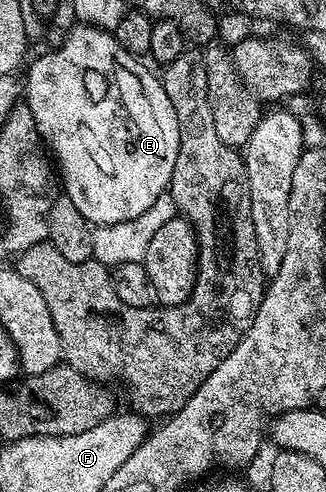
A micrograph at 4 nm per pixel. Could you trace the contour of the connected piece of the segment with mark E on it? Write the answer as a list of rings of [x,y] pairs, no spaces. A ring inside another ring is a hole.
[[[77,25],[73,27],[58,48],[46,50],[45,53],[46,55],[39,56],[29,67],[27,106],[29,112],[35,117],[35,125],[39,129],[46,148],[55,160],[56,170],[57,167],[61,170],[61,179],[65,182],[63,194],[71,197],[71,201],[75,201],[75,209],[79,209],[79,213],[83,213],[83,217],[91,225],[131,221],[139,217],[139,213],[147,213],[147,209],[155,205],[157,198],[168,192],[171,173],[175,169],[175,157],[179,153],[179,121],[175,117],[175,109],[171,109],[171,101],[167,101],[167,93],[160,78],[156,74],[153,76],[141,64],[144,62],[138,56],[127,53],[127,49],[120,47],[108,30],[101,30],[97,26]]]

